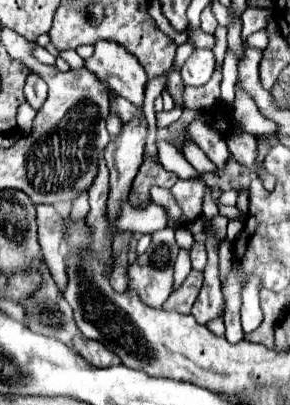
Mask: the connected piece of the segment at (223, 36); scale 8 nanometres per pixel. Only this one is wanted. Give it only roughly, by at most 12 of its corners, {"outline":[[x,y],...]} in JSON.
{"outline":[[219,25],[214,33],[213,53],[216,66],[223,65],[227,50],[226,27]]}

